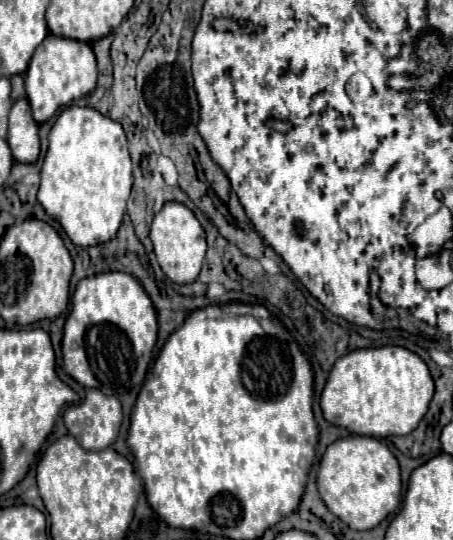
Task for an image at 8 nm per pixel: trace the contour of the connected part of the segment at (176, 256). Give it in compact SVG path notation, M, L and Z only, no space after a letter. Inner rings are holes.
M167 202L161 212L153 218L151 224L151 240L155 246L155 256L165 272L165 276L175 284L191 284L197 280L203 260L205 260L205 232L197 222L195 214L177 202Z

